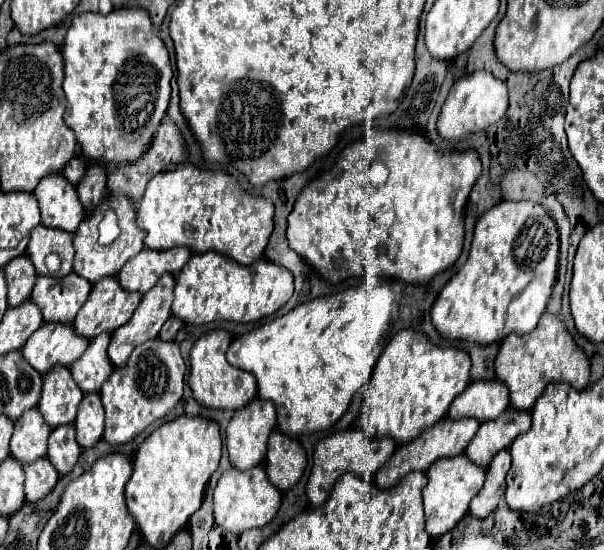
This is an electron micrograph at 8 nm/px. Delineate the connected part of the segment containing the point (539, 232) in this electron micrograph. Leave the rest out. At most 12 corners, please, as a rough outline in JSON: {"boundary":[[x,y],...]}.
{"boundary":[[530,200],[480,216],[432,306],[446,338],[528,334],[558,272]]}

